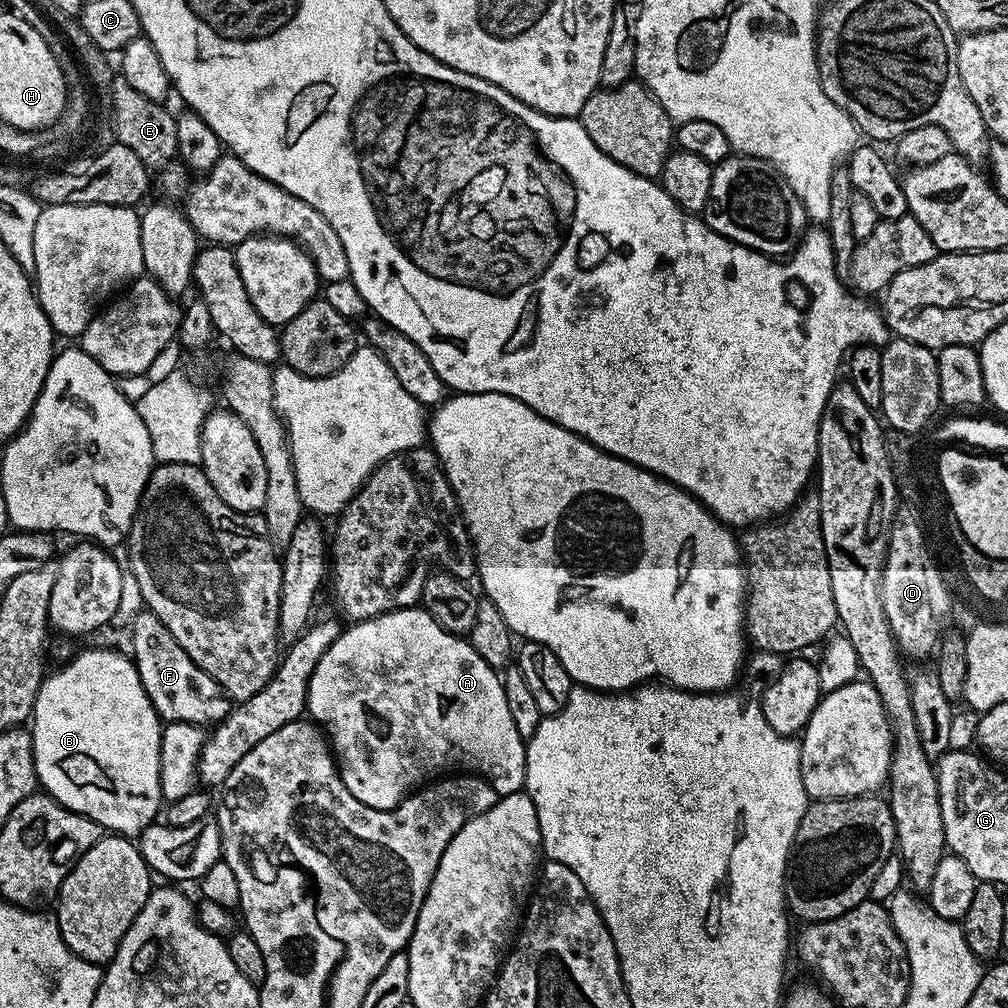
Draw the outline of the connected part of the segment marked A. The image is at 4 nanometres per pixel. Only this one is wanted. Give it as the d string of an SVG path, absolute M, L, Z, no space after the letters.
M423 607L399 608L393 612L387 612L345 627L341 631L340 637L322 654L322 658L310 678L306 712L326 733L346 790L350 790L350 794L354 794L354 798L358 798L358 802L371 808L377 808L383 812L388 808L395 808L405 796L413 790L419 789L425 782L431 781L433 777L440 774L435 774L435 772L440 772L443 768L456 767L452 769L464 774L483 776L491 784L497 797L508 796L510 793L521 791L524 788L526 741L518 734L518 730L514 726L514 718L510 718L510 709L506 707L503 679L498 675L497 669L491 668L489 664L482 662L482 658L478 658L478 654L472 649L467 639L450 634L442 626L438 626L438 622L434 622L432 615L424 611Z

